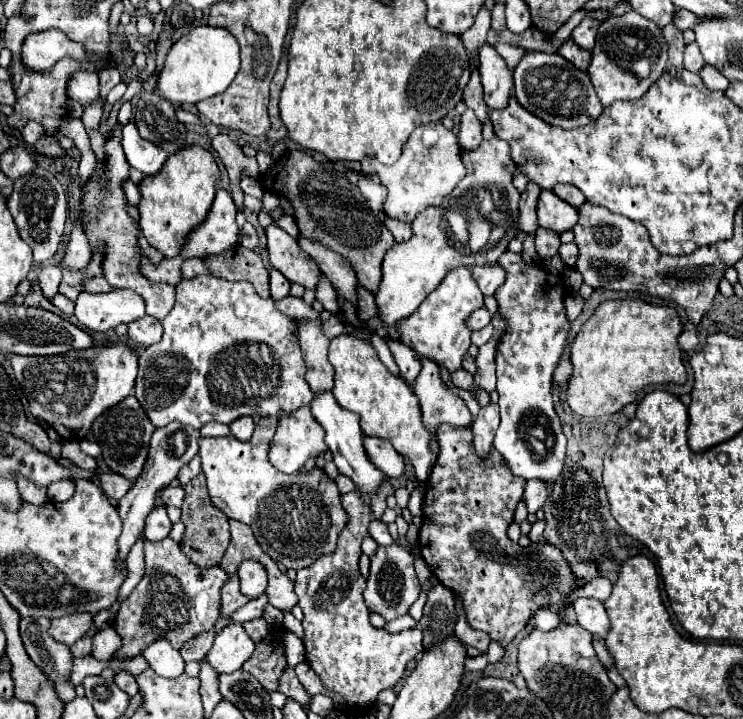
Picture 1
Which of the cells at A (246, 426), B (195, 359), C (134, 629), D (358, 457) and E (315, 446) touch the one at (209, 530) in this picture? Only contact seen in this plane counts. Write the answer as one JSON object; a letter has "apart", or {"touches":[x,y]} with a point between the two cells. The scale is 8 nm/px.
{"A":"apart","B":"apart","C":{"touches":[192,561]},"D":"apart","E":"apart"}

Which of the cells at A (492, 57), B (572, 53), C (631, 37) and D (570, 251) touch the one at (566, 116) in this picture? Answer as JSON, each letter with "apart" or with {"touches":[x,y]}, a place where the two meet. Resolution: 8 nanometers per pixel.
{"A":{"touches":[513,83]},"B":{"touches":[570,62]},"C":{"touches":[594,89]},"D":"apart"}

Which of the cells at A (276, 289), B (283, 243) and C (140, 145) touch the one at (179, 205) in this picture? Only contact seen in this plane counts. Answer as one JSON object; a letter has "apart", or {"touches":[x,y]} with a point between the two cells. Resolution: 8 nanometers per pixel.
{"A":"apart","B":"apart","C":{"touches":[159,170]}}

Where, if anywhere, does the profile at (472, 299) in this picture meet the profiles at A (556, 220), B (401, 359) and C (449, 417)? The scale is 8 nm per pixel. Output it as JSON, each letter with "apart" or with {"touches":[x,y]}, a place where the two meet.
{"A":"apart","B":{"touches":[411,347]},"C":{"touches":[430,359]}}

